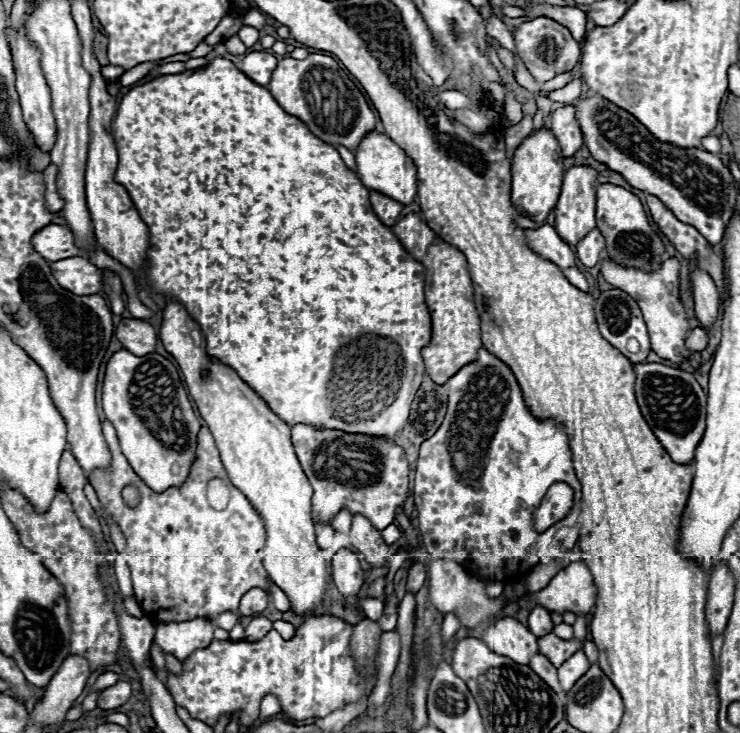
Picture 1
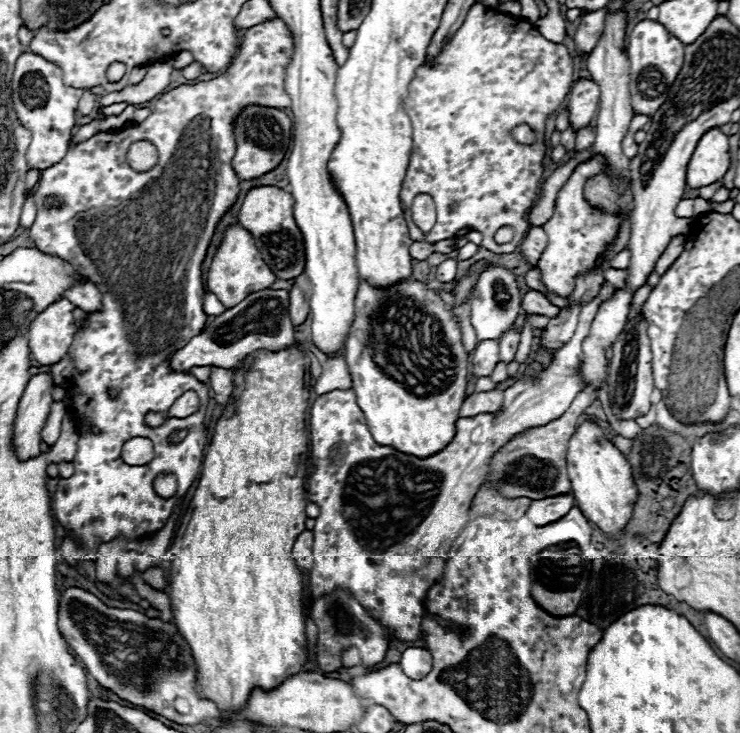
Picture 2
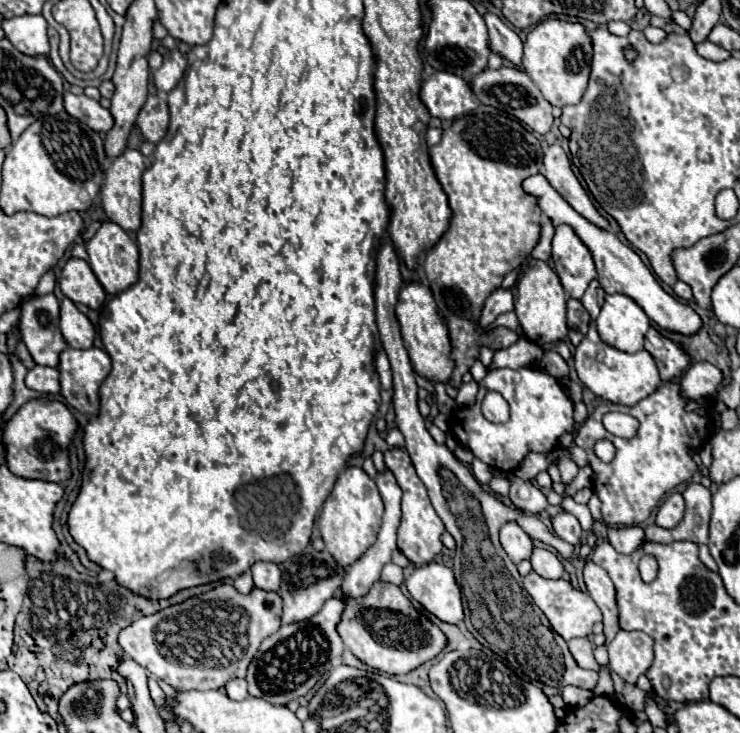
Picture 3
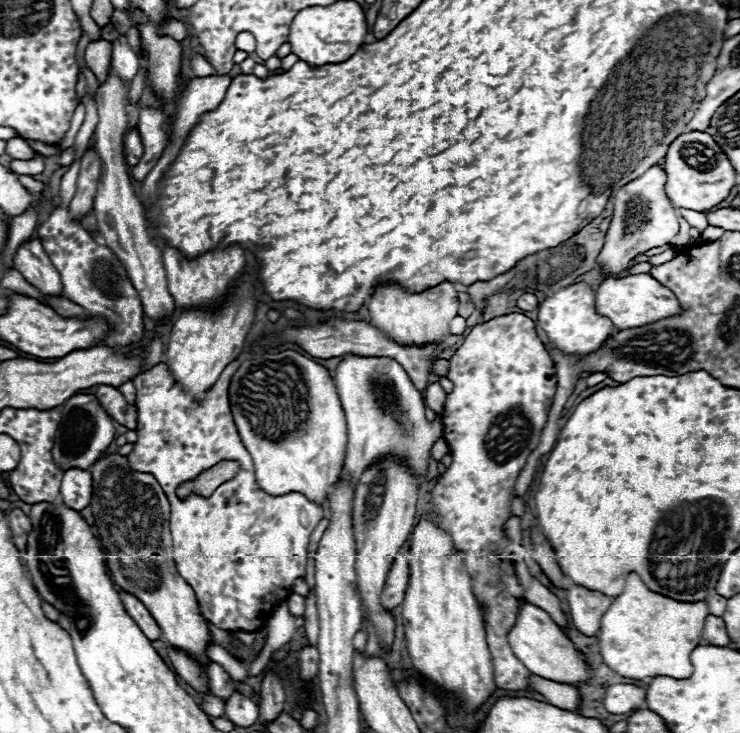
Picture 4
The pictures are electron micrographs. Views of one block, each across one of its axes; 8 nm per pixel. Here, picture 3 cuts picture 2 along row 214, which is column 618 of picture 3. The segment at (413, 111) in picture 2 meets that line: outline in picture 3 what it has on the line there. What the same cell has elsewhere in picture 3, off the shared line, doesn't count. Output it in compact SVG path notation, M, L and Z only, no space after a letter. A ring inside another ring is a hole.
M664 382L648 398L640 400L632 408L612 402L598 404L588 420L576 430L574 442L588 452L588 462L596 472L592 488L602 502L602 516L610 526L642 524L666 492L674 490L680 482L690 480L696 472L696 464L690 460L688 450L698 450L706 442L710 434L710 416L706 410L686 412L686 402L688 400L682 398L676 382ZM606 412L626 412L636 416L640 422L636 436L626 440L610 434L602 426L602 416ZM604 438L610 440L616 448L616 456L610 464L602 464L602 460L594 454L594 444Z

